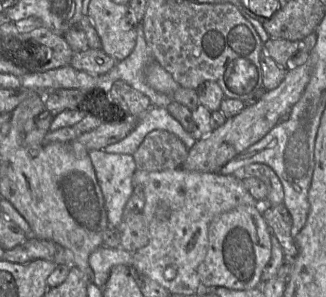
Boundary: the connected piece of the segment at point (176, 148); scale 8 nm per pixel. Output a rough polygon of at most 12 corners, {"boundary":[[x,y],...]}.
{"boundary":[[153,130],[133,154],[138,170],[177,169],[189,149]]}

